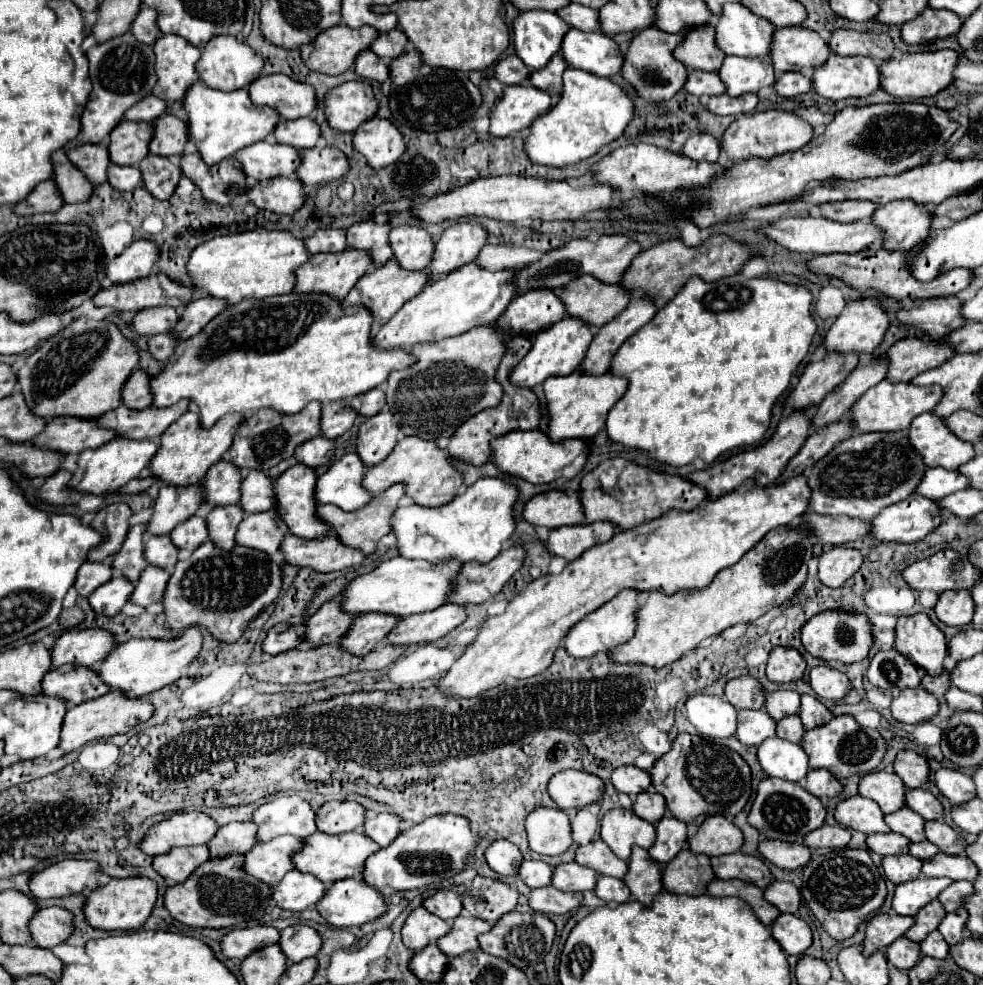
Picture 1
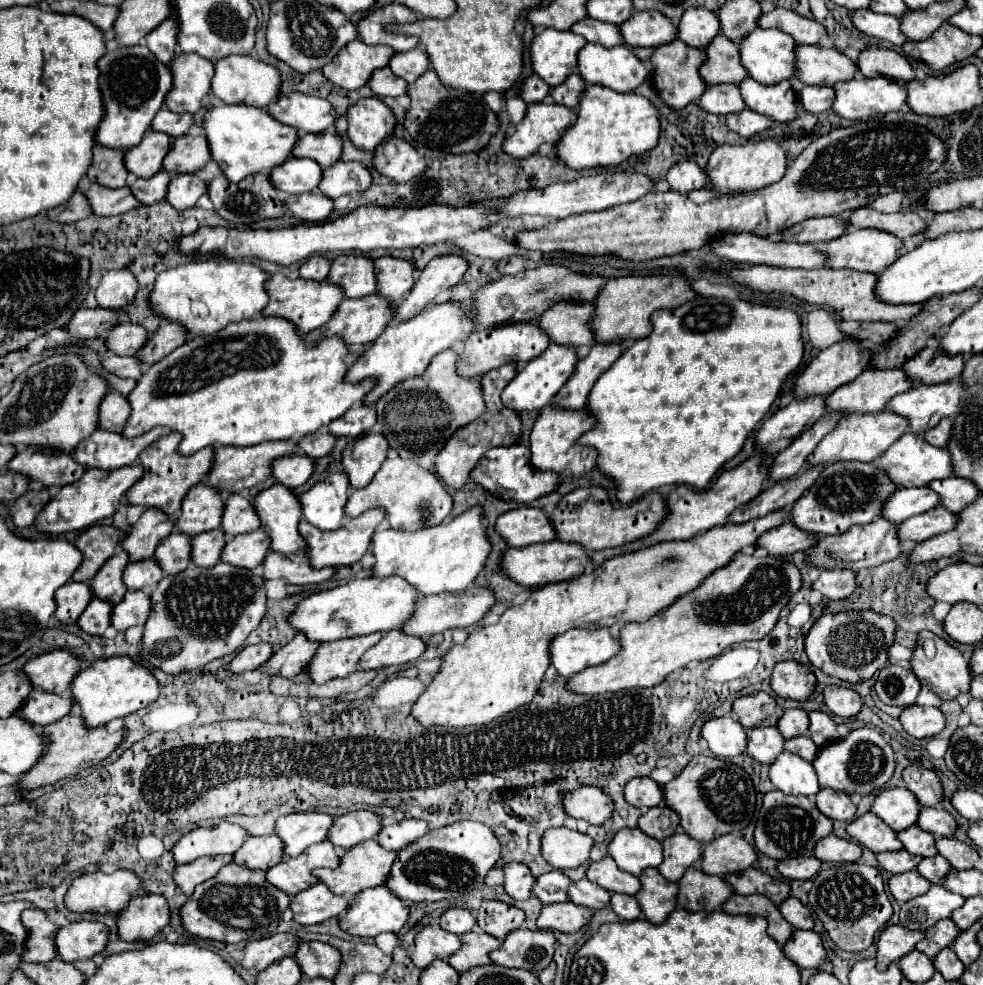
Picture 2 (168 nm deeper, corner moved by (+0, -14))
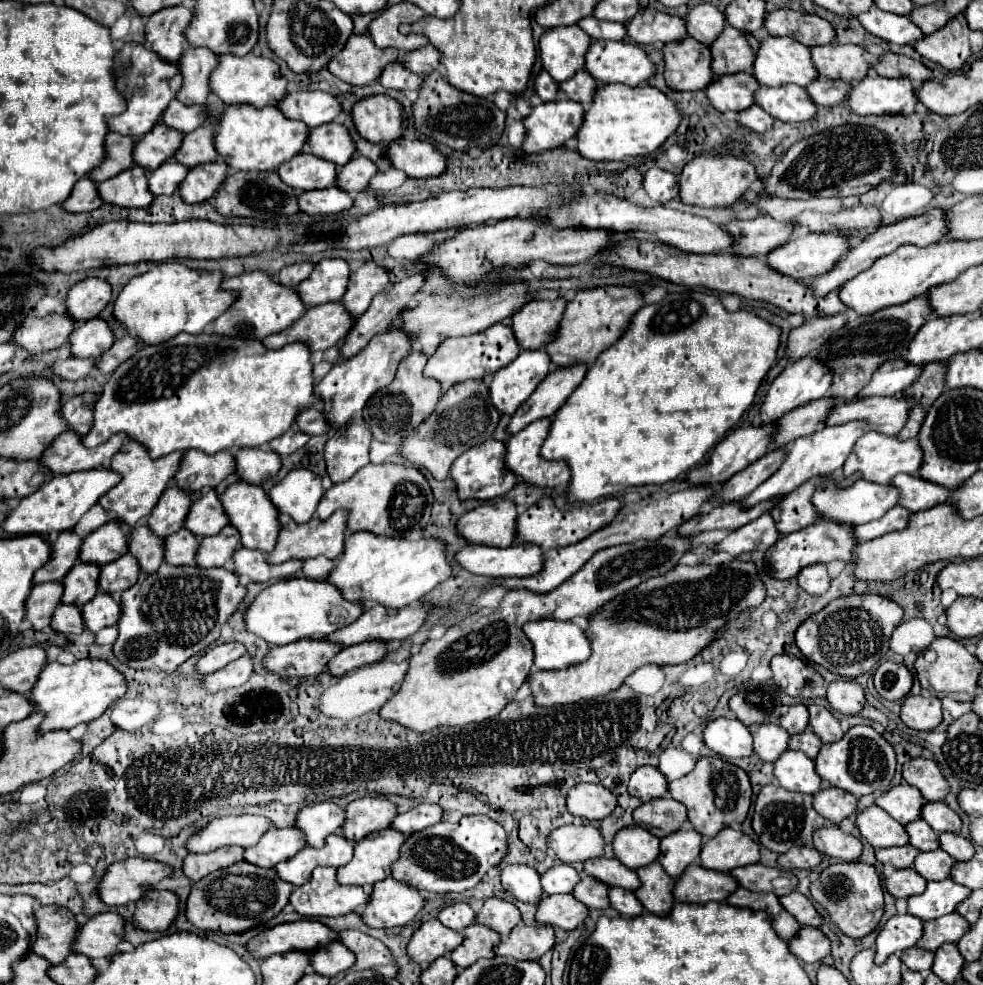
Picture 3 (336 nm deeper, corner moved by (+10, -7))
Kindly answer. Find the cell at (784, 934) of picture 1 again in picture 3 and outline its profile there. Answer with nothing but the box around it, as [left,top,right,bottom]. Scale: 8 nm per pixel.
[787,925,829,963]

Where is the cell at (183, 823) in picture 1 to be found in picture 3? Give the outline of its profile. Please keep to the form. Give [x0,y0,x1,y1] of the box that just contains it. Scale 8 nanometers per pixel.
[185,815,269,853]

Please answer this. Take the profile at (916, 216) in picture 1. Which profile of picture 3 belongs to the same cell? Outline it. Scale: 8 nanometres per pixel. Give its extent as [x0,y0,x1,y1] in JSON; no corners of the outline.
[767,231,851,281]

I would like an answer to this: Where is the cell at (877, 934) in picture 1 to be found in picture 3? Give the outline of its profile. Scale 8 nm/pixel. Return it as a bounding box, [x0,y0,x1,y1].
[875,915,923,965]

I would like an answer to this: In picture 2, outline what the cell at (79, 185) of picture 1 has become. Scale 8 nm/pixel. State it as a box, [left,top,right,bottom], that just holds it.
[85,184,141,216]

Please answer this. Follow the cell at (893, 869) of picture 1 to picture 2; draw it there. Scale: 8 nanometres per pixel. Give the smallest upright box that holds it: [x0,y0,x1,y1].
[889,870,931,902]

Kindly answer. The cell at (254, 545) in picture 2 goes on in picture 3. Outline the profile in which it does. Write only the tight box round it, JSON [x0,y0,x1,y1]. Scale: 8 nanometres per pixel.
[197,525,241,567]

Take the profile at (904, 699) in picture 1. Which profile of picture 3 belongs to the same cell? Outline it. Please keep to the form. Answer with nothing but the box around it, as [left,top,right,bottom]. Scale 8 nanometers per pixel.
[901,697,941,731]

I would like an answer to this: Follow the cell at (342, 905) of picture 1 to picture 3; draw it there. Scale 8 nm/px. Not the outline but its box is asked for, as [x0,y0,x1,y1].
[359,877,423,929]

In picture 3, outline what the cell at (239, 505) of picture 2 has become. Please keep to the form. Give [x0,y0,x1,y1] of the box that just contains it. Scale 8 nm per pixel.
[185,489,229,535]

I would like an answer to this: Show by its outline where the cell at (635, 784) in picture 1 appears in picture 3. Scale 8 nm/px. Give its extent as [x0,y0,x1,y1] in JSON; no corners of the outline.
[629,765,667,801]

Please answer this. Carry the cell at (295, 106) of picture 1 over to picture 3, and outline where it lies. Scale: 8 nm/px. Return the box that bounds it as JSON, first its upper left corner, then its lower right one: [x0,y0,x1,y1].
[279,91,341,127]

